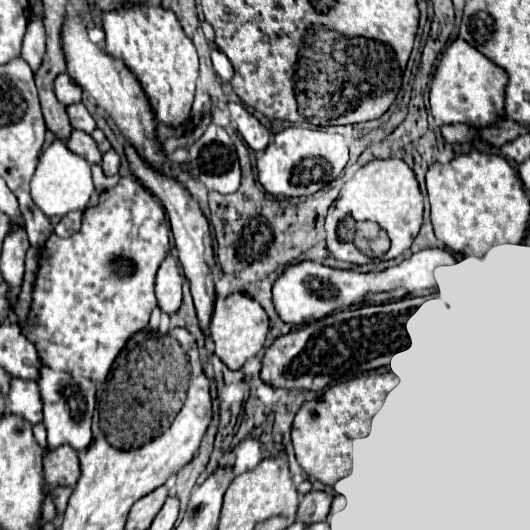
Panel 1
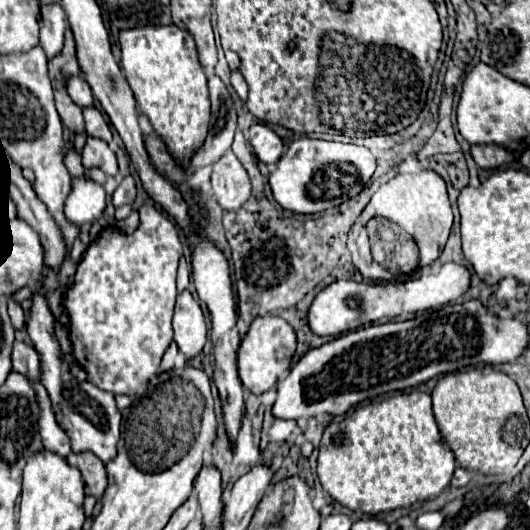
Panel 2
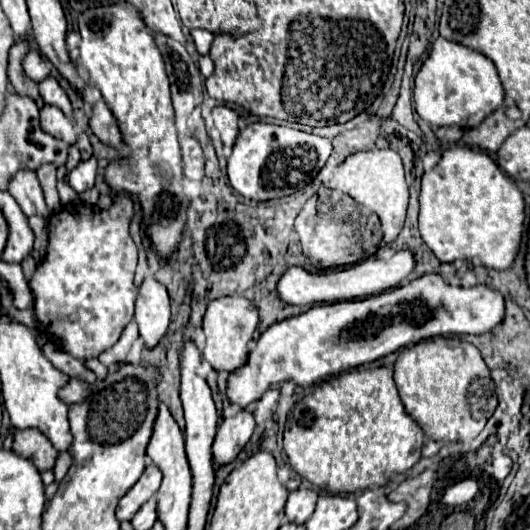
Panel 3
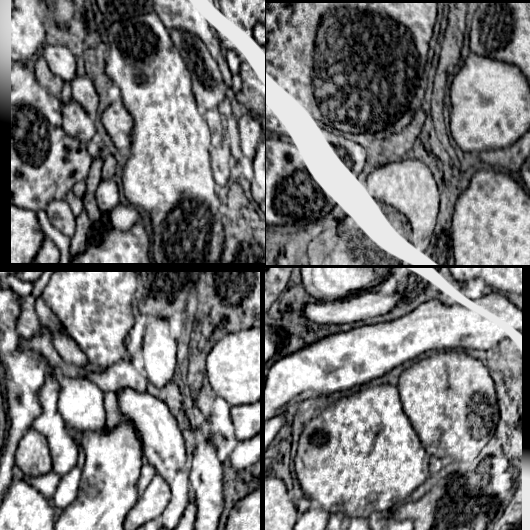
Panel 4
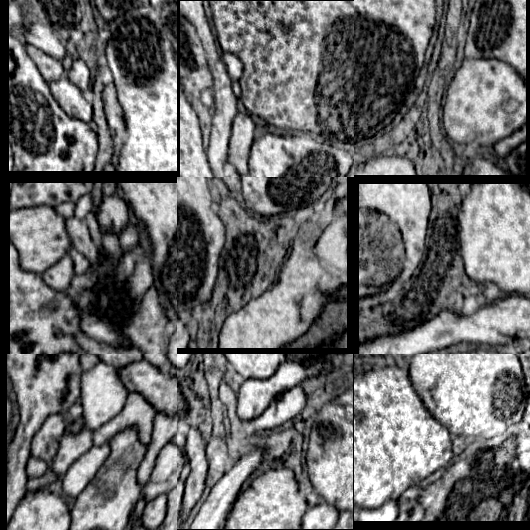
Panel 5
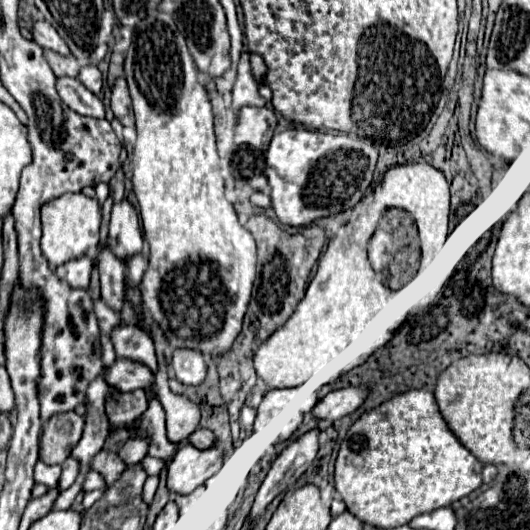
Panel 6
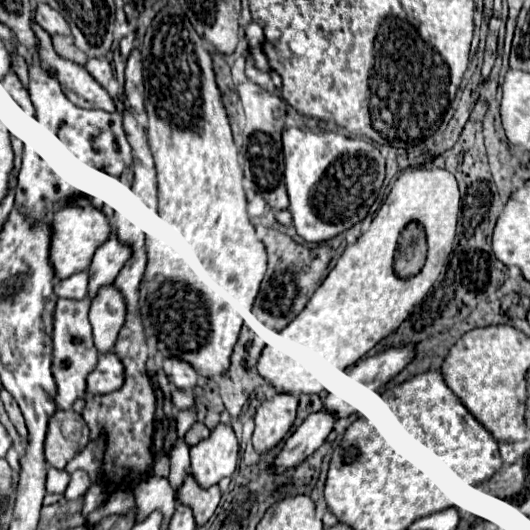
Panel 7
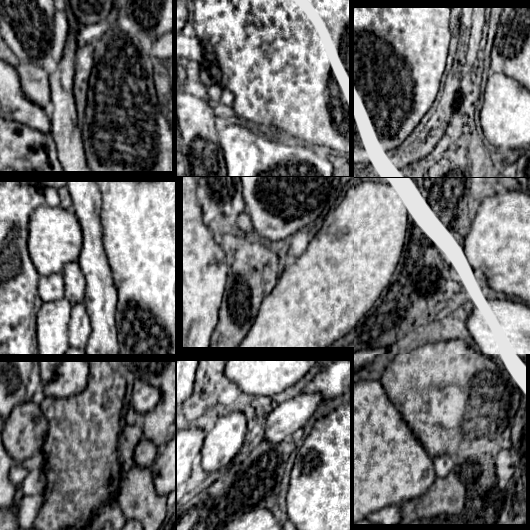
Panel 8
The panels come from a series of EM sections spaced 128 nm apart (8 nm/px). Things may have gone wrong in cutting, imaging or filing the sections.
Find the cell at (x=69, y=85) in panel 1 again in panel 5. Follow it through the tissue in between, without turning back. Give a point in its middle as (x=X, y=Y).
(x=40, y=35)

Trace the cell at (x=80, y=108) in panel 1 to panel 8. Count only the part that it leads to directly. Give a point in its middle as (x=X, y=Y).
(x=34, y=82)

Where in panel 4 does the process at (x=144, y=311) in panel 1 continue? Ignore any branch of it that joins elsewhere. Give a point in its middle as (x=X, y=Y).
(x=92, y=297)

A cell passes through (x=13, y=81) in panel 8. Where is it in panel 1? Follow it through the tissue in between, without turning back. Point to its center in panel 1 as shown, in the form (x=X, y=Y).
(x=82, y=144)

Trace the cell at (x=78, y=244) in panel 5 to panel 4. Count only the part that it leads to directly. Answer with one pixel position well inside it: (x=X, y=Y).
(x=60, y=216)

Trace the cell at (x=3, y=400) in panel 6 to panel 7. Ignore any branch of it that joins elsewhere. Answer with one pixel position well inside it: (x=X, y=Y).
(x=10, y=404)

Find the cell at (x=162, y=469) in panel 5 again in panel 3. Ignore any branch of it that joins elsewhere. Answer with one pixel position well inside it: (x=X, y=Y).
(x=149, y=485)

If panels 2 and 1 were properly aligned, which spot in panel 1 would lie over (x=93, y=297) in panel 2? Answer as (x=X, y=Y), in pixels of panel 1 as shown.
(x=73, y=275)

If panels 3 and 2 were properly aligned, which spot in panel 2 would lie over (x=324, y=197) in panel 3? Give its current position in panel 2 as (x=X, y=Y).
(x=372, y=214)

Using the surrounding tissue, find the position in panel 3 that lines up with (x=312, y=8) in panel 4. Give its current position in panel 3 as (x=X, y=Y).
(x=290, y=11)

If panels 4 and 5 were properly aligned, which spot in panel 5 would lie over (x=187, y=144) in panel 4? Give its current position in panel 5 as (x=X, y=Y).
(x=185, y=147)

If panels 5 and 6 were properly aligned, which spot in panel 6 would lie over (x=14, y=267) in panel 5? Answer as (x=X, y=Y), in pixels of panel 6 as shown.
(x=30, y=257)

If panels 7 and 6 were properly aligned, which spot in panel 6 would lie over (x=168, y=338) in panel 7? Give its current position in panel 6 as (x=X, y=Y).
(x=176, y=341)

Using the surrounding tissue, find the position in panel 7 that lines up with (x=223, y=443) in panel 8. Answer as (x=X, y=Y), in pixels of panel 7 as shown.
(x=268, y=430)

